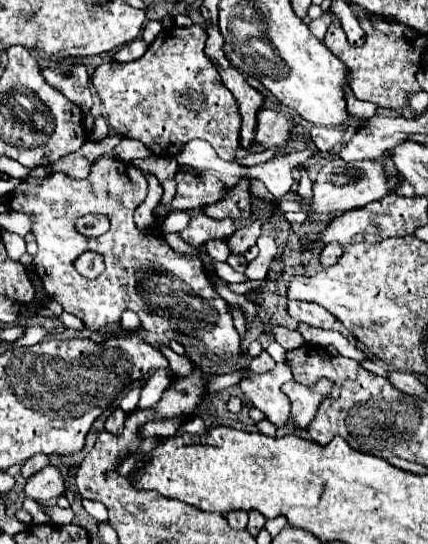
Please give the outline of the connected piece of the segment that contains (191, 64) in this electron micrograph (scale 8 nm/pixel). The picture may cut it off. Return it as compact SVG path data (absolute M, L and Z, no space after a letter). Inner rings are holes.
M202 25L192 27L172 27L164 29L154 43L148 47L146 55L130 63L102 63L92 75L96 93L104 105L110 127L122 135L142 141L158 157L174 157L182 145L192 139L206 139L220 159L234 159L240 147L240 111L234 95L224 87L216 67L204 55L204 43L208 35Z

